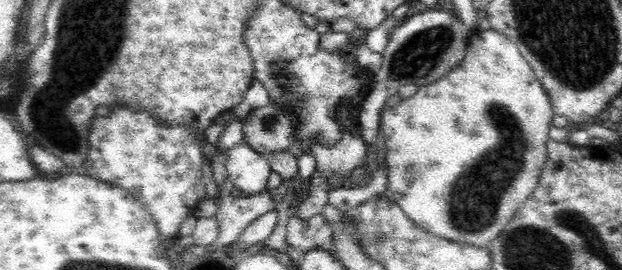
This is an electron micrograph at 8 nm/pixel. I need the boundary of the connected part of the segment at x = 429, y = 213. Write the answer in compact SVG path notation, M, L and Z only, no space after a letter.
M474 30L467 41L464 59L445 76L433 82L433 84L418 87L417 94L406 99L401 99L399 104L385 107L381 115L380 130L385 137L385 153L382 158L386 160L387 190L385 196L394 200L417 225L435 236L467 243L477 247L489 248L490 242L495 240L515 213L525 204L527 198L535 192L539 184L541 172L547 162L547 140L549 140L549 128L555 113L551 108L551 101L539 79L535 76L532 66L523 58L521 51L507 36L493 30Z

